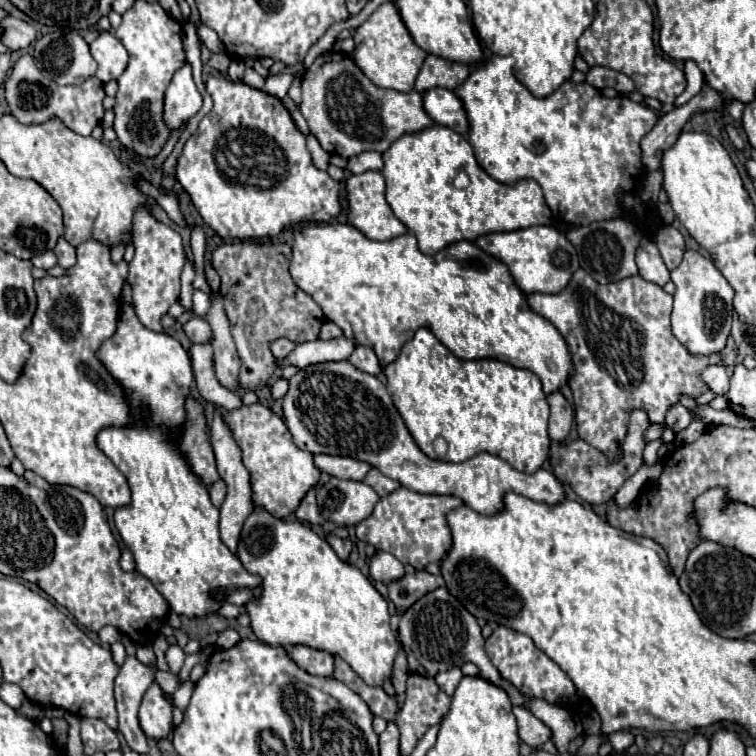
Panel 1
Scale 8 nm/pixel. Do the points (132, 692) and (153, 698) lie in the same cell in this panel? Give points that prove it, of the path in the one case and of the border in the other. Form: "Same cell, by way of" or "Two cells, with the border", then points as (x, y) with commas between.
Two cells, with the border (148, 739), (144, 731), (142, 731), (142, 727), (140, 727), (138, 713), (144, 693), (146, 693), (148, 687), (150, 687), (150, 685), (155, 680)

